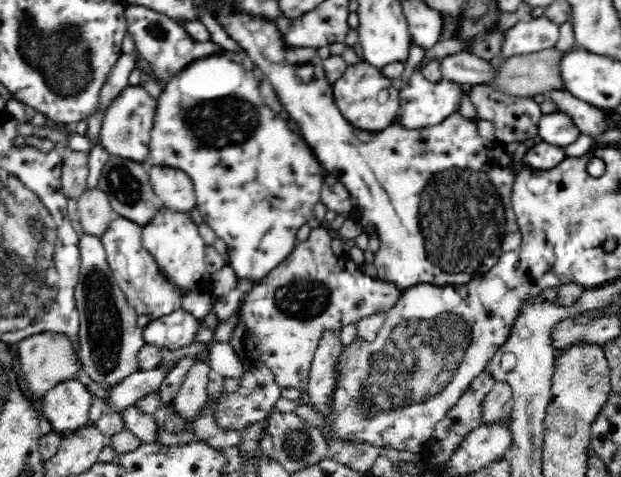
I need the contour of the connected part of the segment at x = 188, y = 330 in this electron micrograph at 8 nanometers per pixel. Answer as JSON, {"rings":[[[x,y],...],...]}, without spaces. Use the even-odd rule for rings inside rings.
{"rings":[[[178,310],[152,320],[143,328],[142,339],[148,345],[166,349],[189,346],[199,329],[199,321],[189,311]]]}

